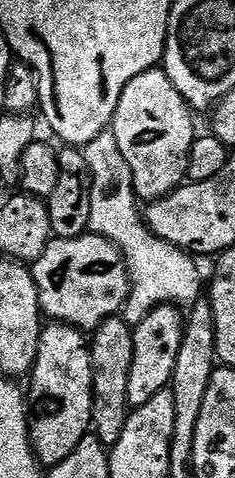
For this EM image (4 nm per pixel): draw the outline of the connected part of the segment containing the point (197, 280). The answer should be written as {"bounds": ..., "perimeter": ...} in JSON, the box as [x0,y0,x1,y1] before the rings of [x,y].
{"bounds":[86,133,204,320],"perimeter":[[[107,133],[96,137],[86,148],[88,169],[94,175],[92,181],[92,209],[95,213],[118,211],[118,235],[116,242],[126,258],[126,267],[130,271],[130,297],[134,307],[135,320],[143,319],[152,309],[173,303],[183,309],[199,302],[204,295],[204,279],[198,272],[199,260],[189,251],[181,251],[176,245],[156,237],[146,226],[140,214],[139,200],[134,194],[132,169],[116,145],[116,137]]]}

